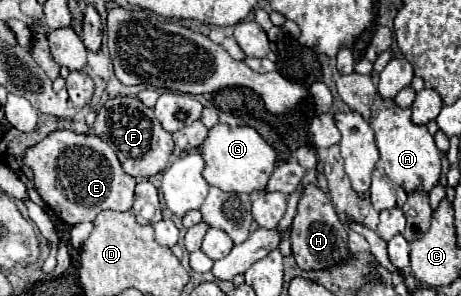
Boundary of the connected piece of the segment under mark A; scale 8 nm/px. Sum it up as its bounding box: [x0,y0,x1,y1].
[372,96,442,194]

